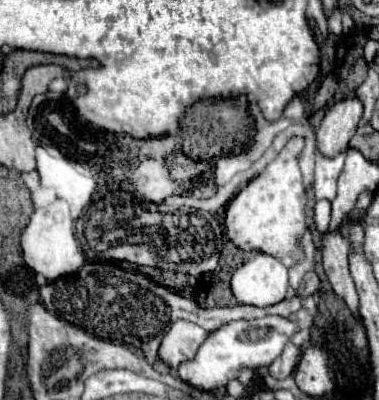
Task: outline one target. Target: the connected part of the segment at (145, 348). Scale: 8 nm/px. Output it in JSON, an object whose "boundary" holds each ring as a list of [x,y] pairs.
{"boundary":[[[86,262],[80,270],[76,270],[74,274],[62,276],[46,286],[40,288],[40,296],[44,306],[68,320],[74,326],[84,328],[86,332],[90,332],[96,338],[102,340],[118,340],[122,344],[132,344],[136,348],[140,348],[146,354],[146,360],[150,364],[154,364],[158,360],[158,346],[168,330],[168,326],[172,322],[176,322],[178,318],[190,320],[206,330],[216,330],[218,326],[232,322],[232,320],[250,320],[250,318],[262,318],[268,314],[278,314],[278,316],[292,316],[294,312],[298,312],[304,304],[306,298],[314,296],[318,290],[318,276],[316,270],[310,270],[304,274],[302,278],[302,286],[298,288],[298,294],[294,298],[284,298],[282,302],[274,304],[274,306],[266,306],[266,308],[256,308],[256,306],[246,306],[246,304],[238,304],[232,308],[200,308],[194,300],[188,300],[164,286],[158,286],[156,282],[150,282],[146,276],[142,274],[134,274],[134,272],[126,272],[110,262]]]}

